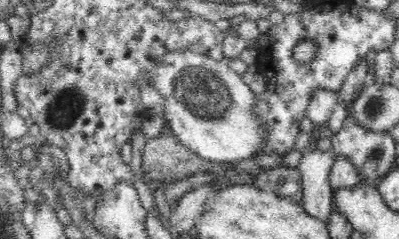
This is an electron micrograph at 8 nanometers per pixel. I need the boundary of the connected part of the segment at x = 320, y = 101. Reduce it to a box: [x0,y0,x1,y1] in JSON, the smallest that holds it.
[306,88,337,139]

